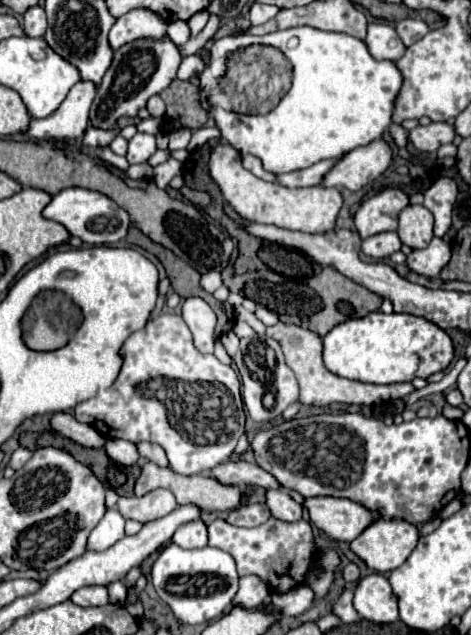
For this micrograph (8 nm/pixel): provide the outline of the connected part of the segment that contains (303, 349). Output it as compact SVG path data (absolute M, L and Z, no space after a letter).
M278 322L278 324L266 328L266 336L274 338L282 346L282 352L286 356L286 364L292 368L292 372L298 378L300 402L302 404L328 406L332 402L344 402L344 404L360 404L362 406L362 404L378 404L378 402L388 402L388 400L400 400L400 398L408 396L410 392L414 392L412 384L378 386L378 384L354 382L354 380L340 378L340 376L332 374L330 370L326 370L326 366L322 362L322 338L318 334L314 334L312 330L308 330L308 328Z

